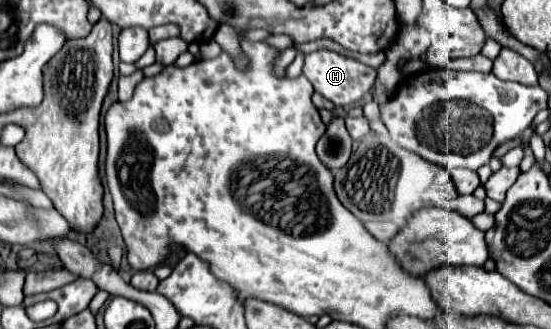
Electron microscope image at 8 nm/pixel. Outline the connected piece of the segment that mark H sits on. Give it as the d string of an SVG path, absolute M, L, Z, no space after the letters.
M318 49L318 51L308 53L304 59L302 73L312 83L316 93L320 93L322 97L326 97L328 101L332 101L338 107L358 103L372 89L374 79L376 79L376 71L372 67L368 67L368 65L364 65L352 57L330 51L330 49Z

